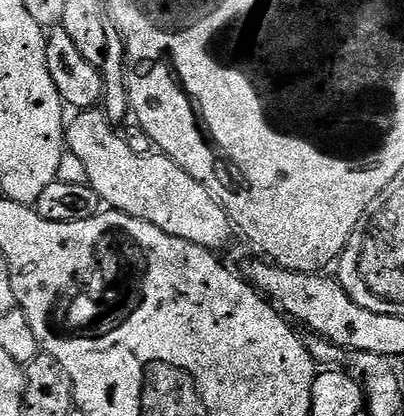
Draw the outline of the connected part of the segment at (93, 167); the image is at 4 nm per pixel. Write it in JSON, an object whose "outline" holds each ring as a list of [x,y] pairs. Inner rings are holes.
{"outline":[[[103,110],[82,111],[75,117],[77,119],[73,123],[71,120],[66,127],[66,147],[82,161],[87,184],[98,193],[101,204],[138,217],[138,221],[150,221],[150,225],[158,225],[162,233],[190,241],[213,253],[220,253],[231,241],[234,223],[226,208],[204,184],[194,181],[186,169],[163,153],[135,155]]]}

